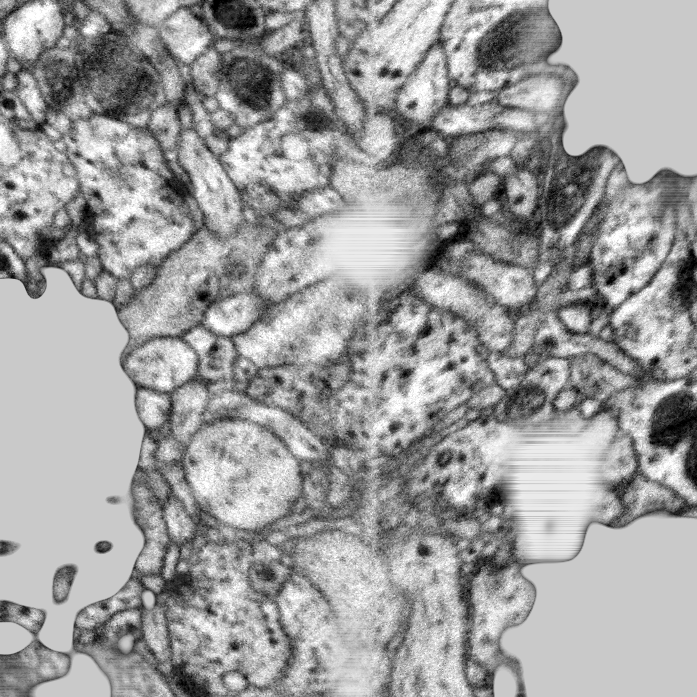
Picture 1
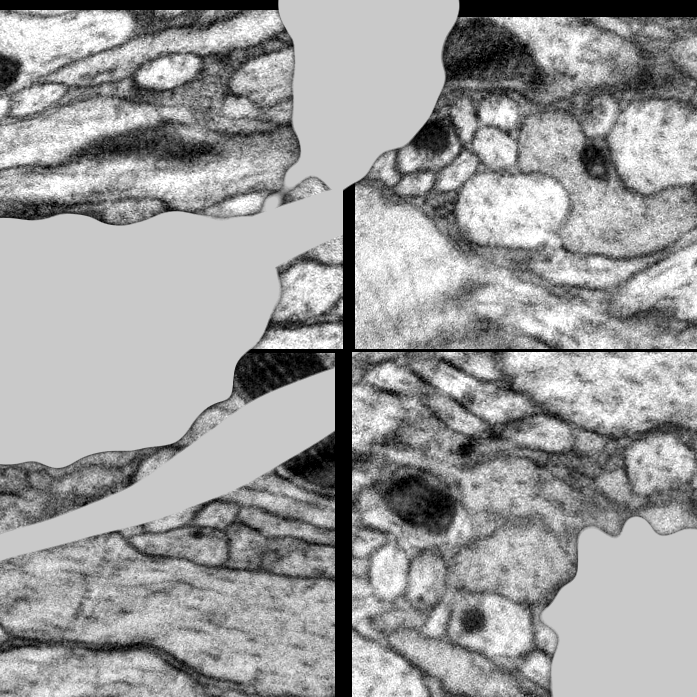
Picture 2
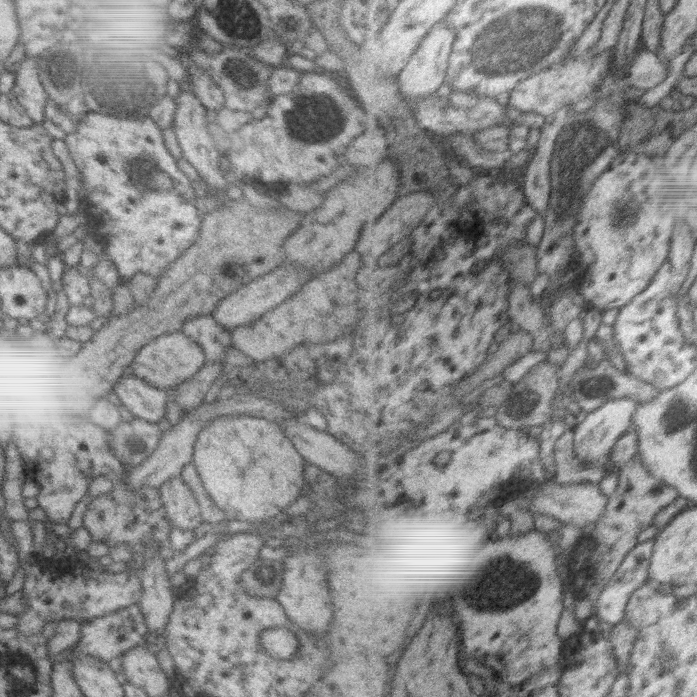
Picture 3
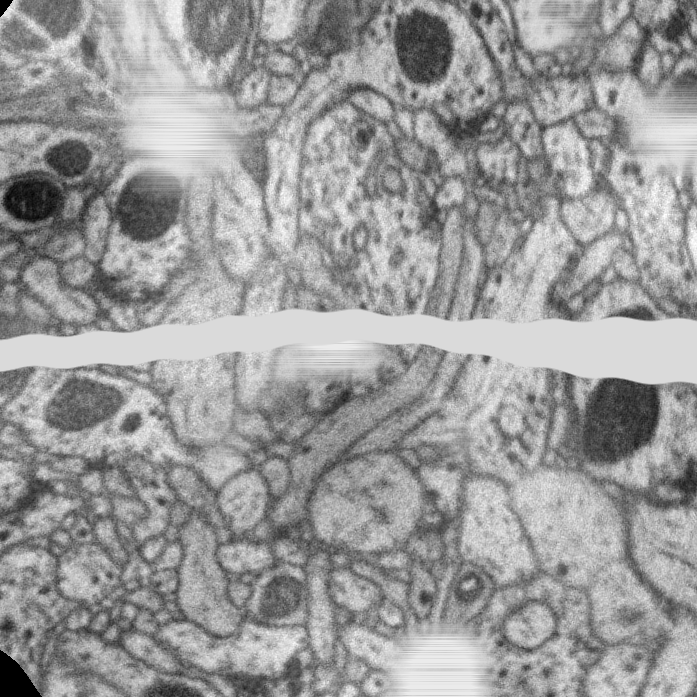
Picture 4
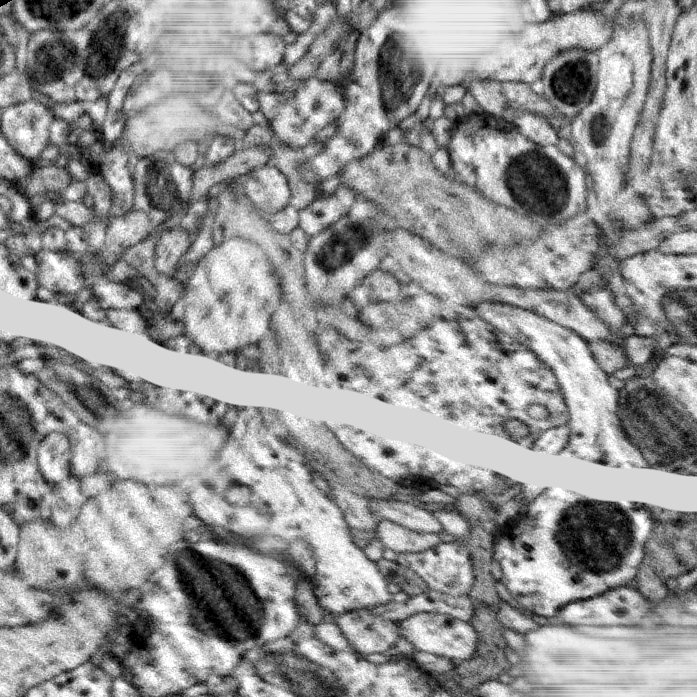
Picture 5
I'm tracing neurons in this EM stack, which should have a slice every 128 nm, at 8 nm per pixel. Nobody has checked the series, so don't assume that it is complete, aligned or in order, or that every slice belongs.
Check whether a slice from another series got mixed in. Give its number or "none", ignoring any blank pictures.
2

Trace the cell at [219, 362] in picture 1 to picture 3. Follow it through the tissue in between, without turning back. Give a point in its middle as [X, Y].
[205, 330]

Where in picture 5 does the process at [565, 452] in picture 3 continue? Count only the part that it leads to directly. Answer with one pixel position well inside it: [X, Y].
[367, 634]

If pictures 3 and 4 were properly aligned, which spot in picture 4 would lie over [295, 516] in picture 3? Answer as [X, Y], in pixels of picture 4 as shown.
[443, 510]

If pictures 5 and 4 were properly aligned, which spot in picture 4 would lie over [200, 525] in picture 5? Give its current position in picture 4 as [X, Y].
[552, 454]

